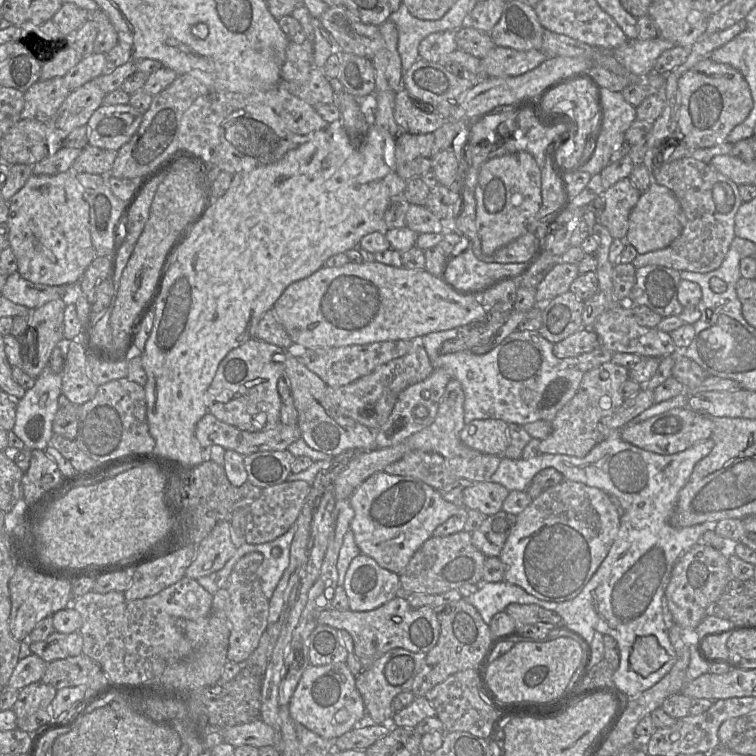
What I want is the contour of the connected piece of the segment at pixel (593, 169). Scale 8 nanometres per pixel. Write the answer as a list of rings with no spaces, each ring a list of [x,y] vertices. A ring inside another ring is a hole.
[[[600,88],[604,116],[595,150],[581,169],[591,176],[600,174],[610,163],[612,153],[622,144],[627,129],[636,120],[636,107],[628,103],[621,92]]]

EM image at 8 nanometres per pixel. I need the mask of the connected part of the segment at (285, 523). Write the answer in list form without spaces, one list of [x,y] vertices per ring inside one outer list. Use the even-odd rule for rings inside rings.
[[[303,480],[285,481],[264,488],[249,509],[246,519],[246,542],[256,545],[267,543],[286,533],[295,524],[310,491],[311,485]]]

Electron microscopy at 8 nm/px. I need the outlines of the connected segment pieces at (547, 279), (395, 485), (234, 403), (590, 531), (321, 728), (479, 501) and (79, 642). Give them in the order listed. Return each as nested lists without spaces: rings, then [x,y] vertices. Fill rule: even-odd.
[[[556,264],[536,287],[536,305],[546,304],[553,298],[568,292],[571,283],[579,274],[578,266],[575,264]]]
[[[377,472],[367,478],[350,496],[354,517],[350,530],[361,551],[373,558],[382,568],[401,574],[416,551],[433,536],[434,530],[459,511],[459,507],[444,500],[440,492],[425,482],[411,477]]]
[[[252,338],[231,350],[220,362],[215,377],[205,394],[209,413],[218,420],[248,432],[269,430],[280,423],[281,397],[277,389],[284,372],[287,349]],[[264,412],[266,420],[255,422],[253,416]]]
[[[564,479],[562,482],[545,489],[537,498],[532,499],[531,503],[516,516],[516,523],[510,532],[499,558],[506,567],[504,580],[508,583],[523,588],[529,594],[545,601],[564,602],[576,597],[591,579],[600,564],[603,562],[616,538],[620,527],[620,513],[612,501],[612,497],[605,491],[591,487],[580,482]]]
[[[346,663],[310,665],[301,676],[289,702],[292,718],[310,731],[328,740],[336,740],[363,718],[363,698],[356,687],[356,676]]]
[[[491,481],[476,482],[463,490],[463,504],[468,510],[478,510],[490,516],[502,510],[509,490]]]
[[[54,631],[41,642],[32,642],[32,654],[39,656],[46,663],[68,657],[78,656],[82,653],[83,637],[79,631],[60,633]]]

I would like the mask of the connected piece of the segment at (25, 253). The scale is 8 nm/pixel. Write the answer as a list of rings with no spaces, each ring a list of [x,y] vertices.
[[[71,169],[58,175],[31,175],[10,199],[9,244],[22,278],[49,286],[78,284],[97,256],[90,232],[90,206]]]

